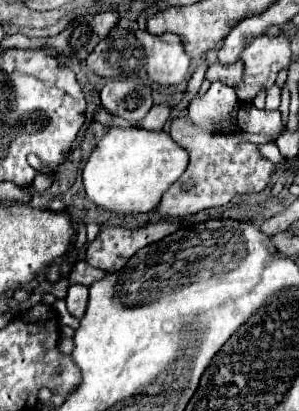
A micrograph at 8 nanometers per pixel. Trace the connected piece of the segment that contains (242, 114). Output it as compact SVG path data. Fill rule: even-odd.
M251 103L241 105L239 109L239 127L247 133L257 133L257 135L267 135L267 137L277 137L283 131L283 117L281 111L261 111L253 107Z

